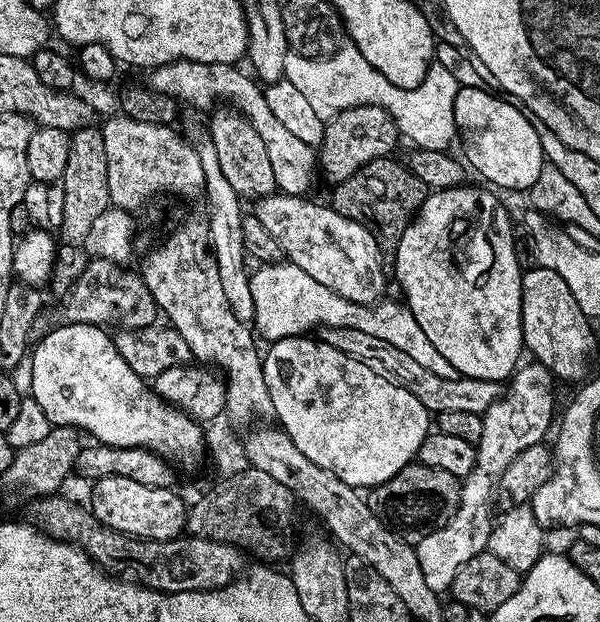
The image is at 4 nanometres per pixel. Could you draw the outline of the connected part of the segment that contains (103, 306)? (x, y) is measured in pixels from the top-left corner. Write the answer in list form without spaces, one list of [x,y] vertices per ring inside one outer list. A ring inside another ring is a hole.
[[[92,260],[85,266],[78,280],[63,295],[64,303],[57,314],[45,312],[38,315],[32,328],[33,339],[39,340],[53,328],[63,324],[90,324],[105,328],[143,330],[157,321],[158,307],[150,288],[146,288],[143,277],[132,268],[125,268],[111,260]],[[157,314],[157,318],[156,318]]]

